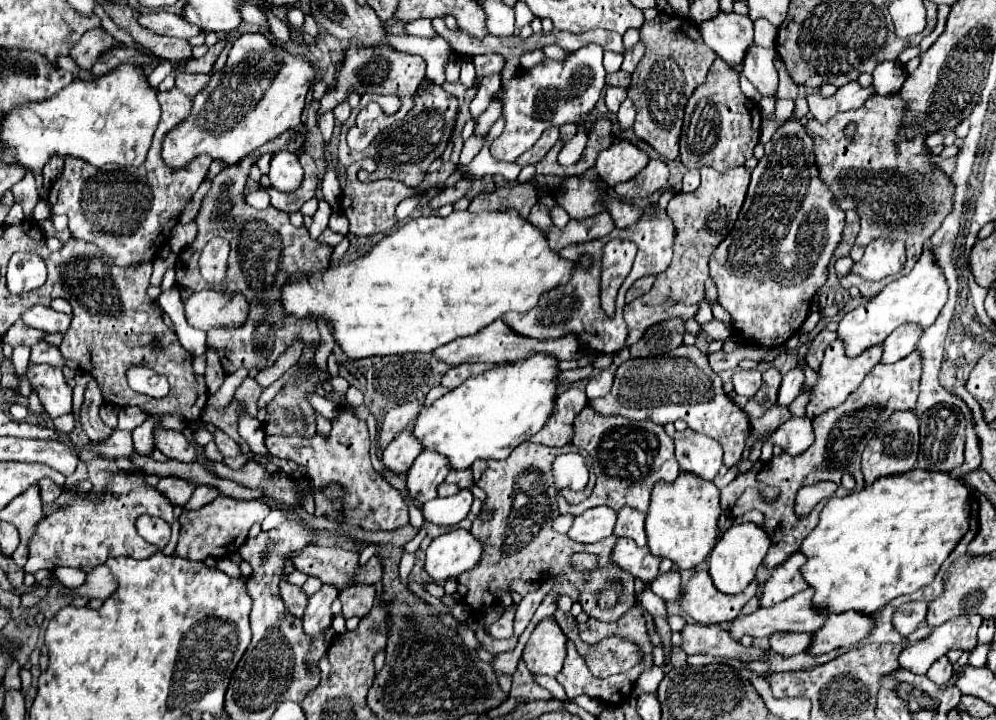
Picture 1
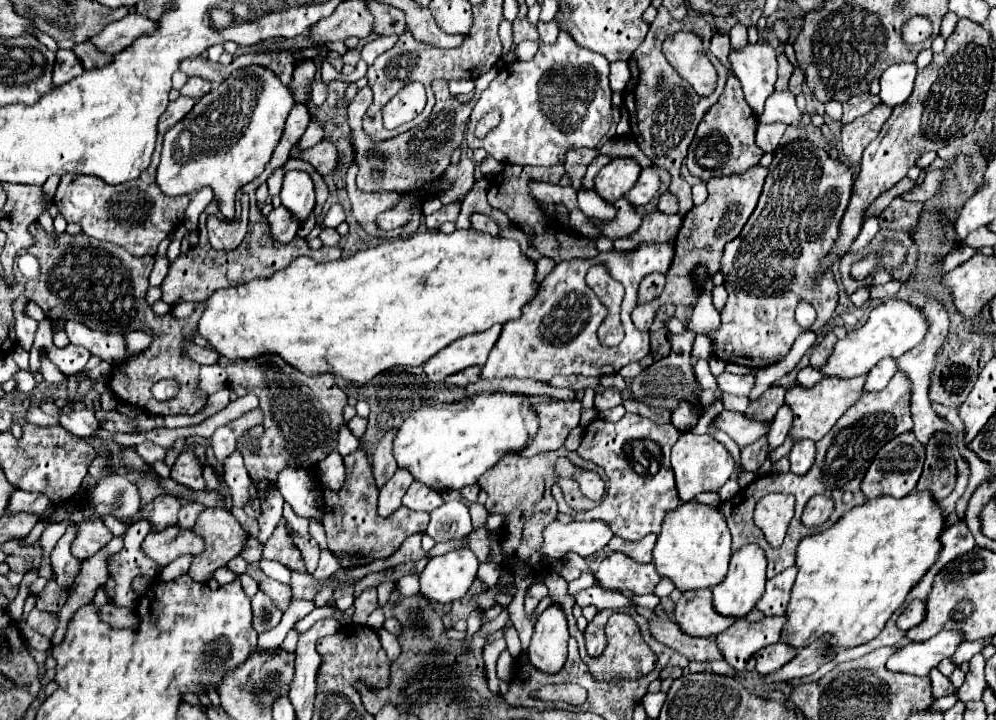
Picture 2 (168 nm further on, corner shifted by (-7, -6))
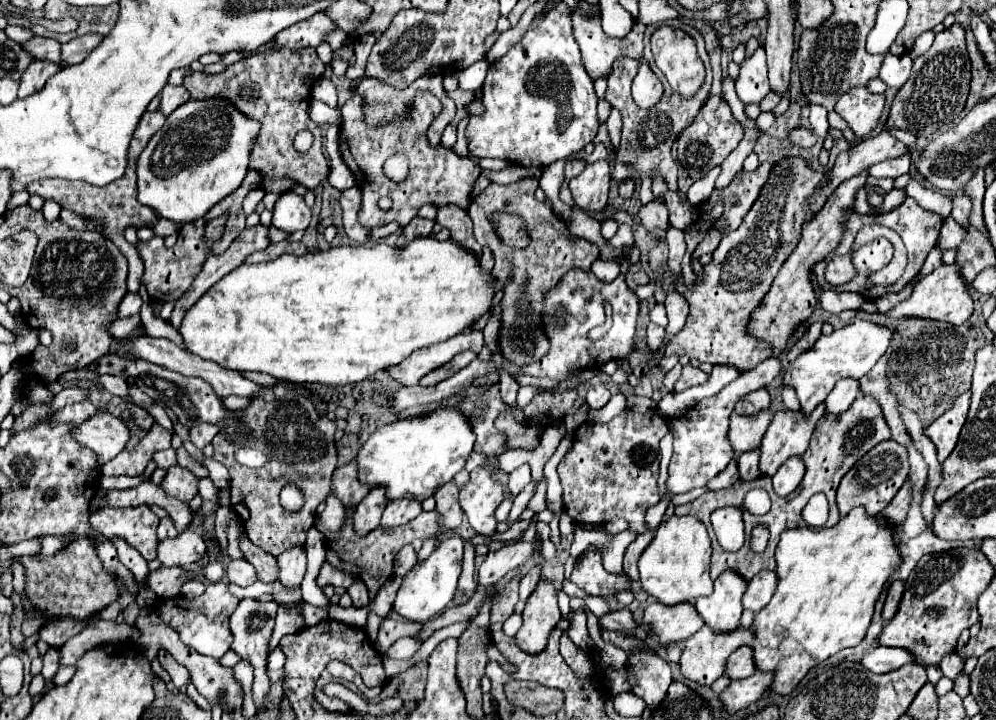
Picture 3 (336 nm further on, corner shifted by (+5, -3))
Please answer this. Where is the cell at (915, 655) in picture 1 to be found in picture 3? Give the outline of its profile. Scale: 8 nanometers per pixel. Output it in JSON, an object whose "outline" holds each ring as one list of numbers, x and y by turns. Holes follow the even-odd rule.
{"outline":[[879,645,863,655,861,665,865,669,869,669,871,673,889,673,893,669,903,667,905,663,911,663,911,661,913,661,913,655,909,655,909,651]]}

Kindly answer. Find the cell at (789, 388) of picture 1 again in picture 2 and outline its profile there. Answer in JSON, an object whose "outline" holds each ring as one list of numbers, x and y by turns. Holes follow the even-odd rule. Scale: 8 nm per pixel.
{"outline":[[783,404,769,428,769,450,775,450,785,442,789,424,793,424,793,412,789,412,789,404]]}

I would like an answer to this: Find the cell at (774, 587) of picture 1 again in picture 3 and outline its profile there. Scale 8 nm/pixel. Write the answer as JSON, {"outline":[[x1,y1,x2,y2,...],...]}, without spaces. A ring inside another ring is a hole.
{"outline":[[773,571,757,573,747,583,747,591,743,595,743,607,751,609,753,613,759,613,771,601,775,587,777,587,777,577]]}

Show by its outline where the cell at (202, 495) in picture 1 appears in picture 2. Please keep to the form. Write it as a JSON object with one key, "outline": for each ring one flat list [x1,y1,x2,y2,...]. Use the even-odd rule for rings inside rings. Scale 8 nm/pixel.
{"outline":[[189,502,187,506,183,506,183,508,181,508,177,524,179,524,181,528,193,528,193,524,195,524,197,516,199,516,203,510,205,510,205,506,203,506,203,504,199,504,199,502]]}

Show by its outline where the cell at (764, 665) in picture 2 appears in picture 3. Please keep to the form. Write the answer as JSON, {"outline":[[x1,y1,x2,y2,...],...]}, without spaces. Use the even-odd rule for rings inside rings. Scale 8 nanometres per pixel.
{"outline":[[743,645,735,653,731,653,729,659,727,659,727,663,725,663,725,675,731,681,745,679,745,677,753,675,755,671,757,671,757,667,753,663,753,649,747,647,747,645]]}

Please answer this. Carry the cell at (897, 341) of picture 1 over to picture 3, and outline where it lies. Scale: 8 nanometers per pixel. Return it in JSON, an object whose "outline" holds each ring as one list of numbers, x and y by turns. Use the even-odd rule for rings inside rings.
{"outline":[[841,379,833,387,833,391,825,399,825,413,827,415,839,415,849,409,849,405,859,395,859,381,857,379]]}

